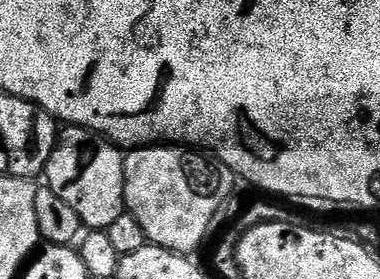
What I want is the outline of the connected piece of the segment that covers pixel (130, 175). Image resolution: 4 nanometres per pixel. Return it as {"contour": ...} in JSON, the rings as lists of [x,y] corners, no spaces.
{"contour":[[[187,146],[132,148],[123,162],[126,211],[141,222],[141,230],[145,230],[150,243],[180,254],[195,254],[191,252],[202,246],[203,239],[211,232],[215,215],[230,198],[235,183],[231,169]]]}

